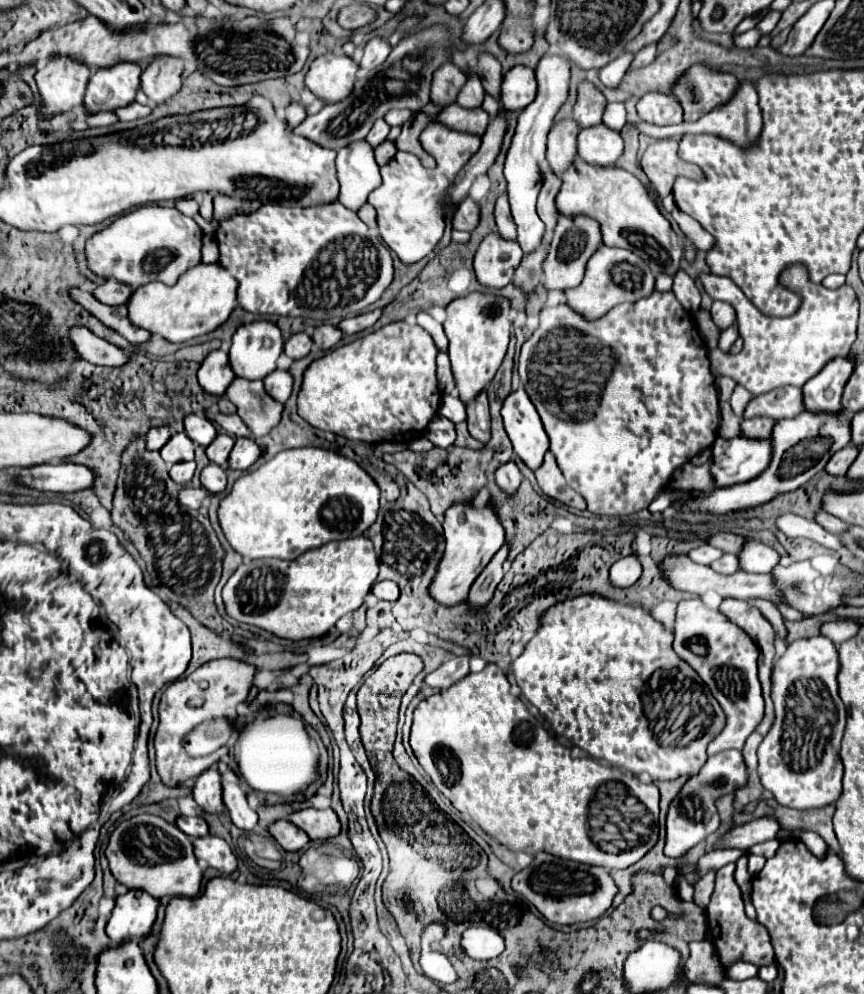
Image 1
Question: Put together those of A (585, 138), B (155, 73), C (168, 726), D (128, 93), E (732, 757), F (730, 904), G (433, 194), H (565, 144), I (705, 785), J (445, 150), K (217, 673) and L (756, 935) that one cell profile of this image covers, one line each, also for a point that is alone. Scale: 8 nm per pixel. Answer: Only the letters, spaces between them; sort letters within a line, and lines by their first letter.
A
B
C K
D
E I
F L
G J
H

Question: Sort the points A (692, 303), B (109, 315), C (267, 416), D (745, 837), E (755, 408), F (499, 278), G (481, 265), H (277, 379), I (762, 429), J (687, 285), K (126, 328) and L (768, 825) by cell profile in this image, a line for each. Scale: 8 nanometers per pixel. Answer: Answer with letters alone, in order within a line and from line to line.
A J
B K
C
D L
E
F G
H
I

